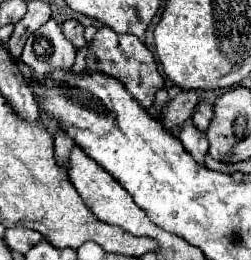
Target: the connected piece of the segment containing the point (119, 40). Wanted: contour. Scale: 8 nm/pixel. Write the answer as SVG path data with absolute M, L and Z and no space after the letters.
M103 26L97 30L93 44L89 48L89 56L87 56L87 70L89 72L103 72L103 74L109 74L111 78L117 78L121 84L125 84L129 94L143 108L151 108L155 104L155 94L165 88L165 80L159 74L155 58L147 50L147 46L143 46L137 36L117 34L109 26Z

